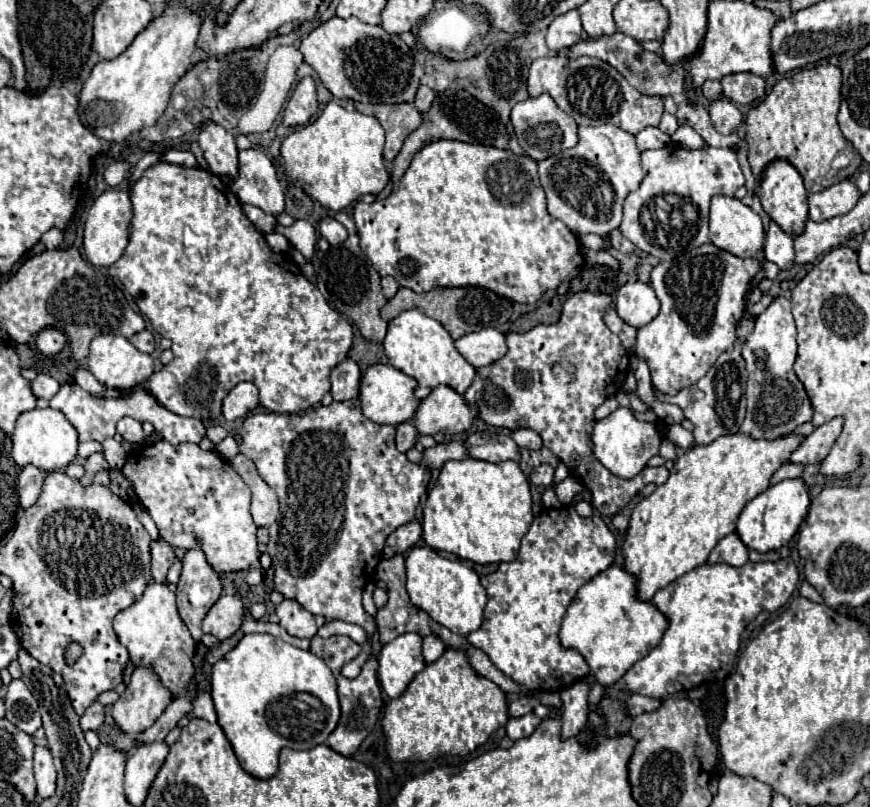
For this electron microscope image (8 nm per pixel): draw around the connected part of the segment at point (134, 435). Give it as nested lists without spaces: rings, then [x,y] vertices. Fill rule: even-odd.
[[[124,417],[118,421],[118,433],[122,435],[122,439],[126,439],[128,443],[140,443],[144,441],[144,431],[142,431],[142,423],[132,419],[132,417]]]

